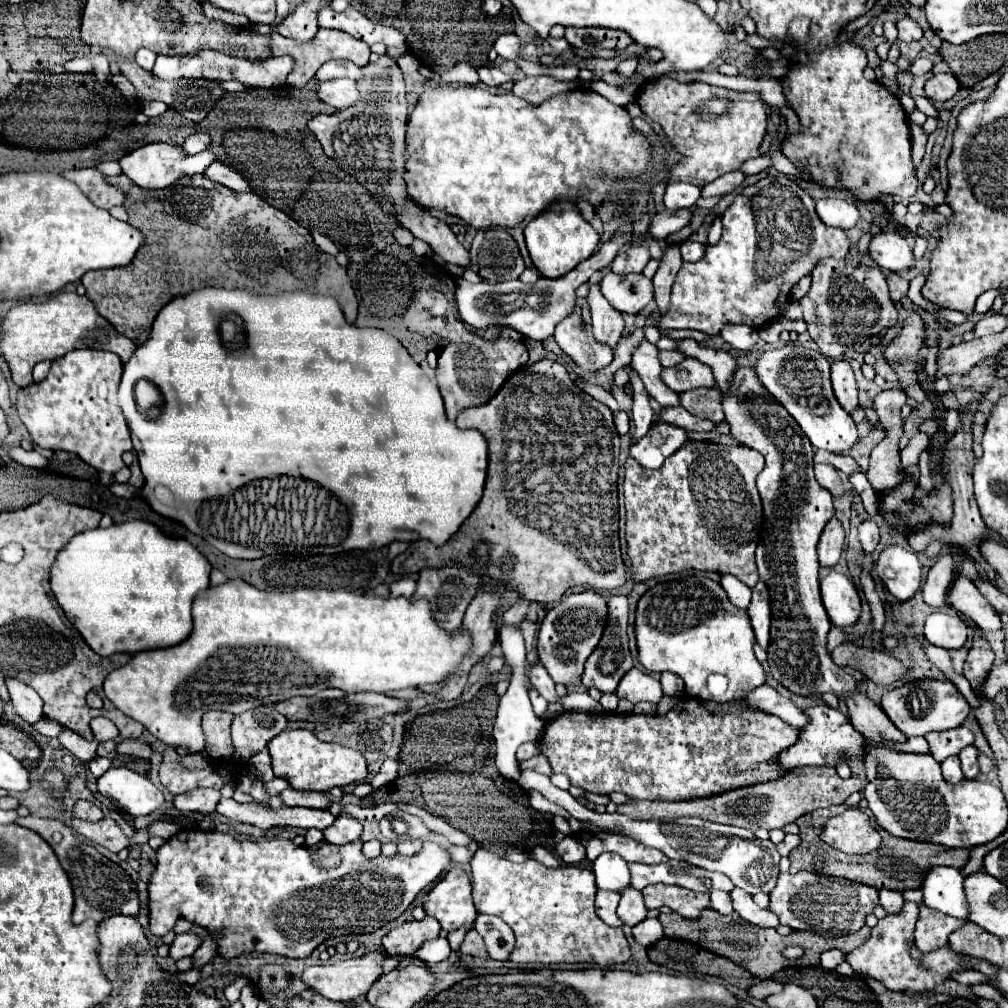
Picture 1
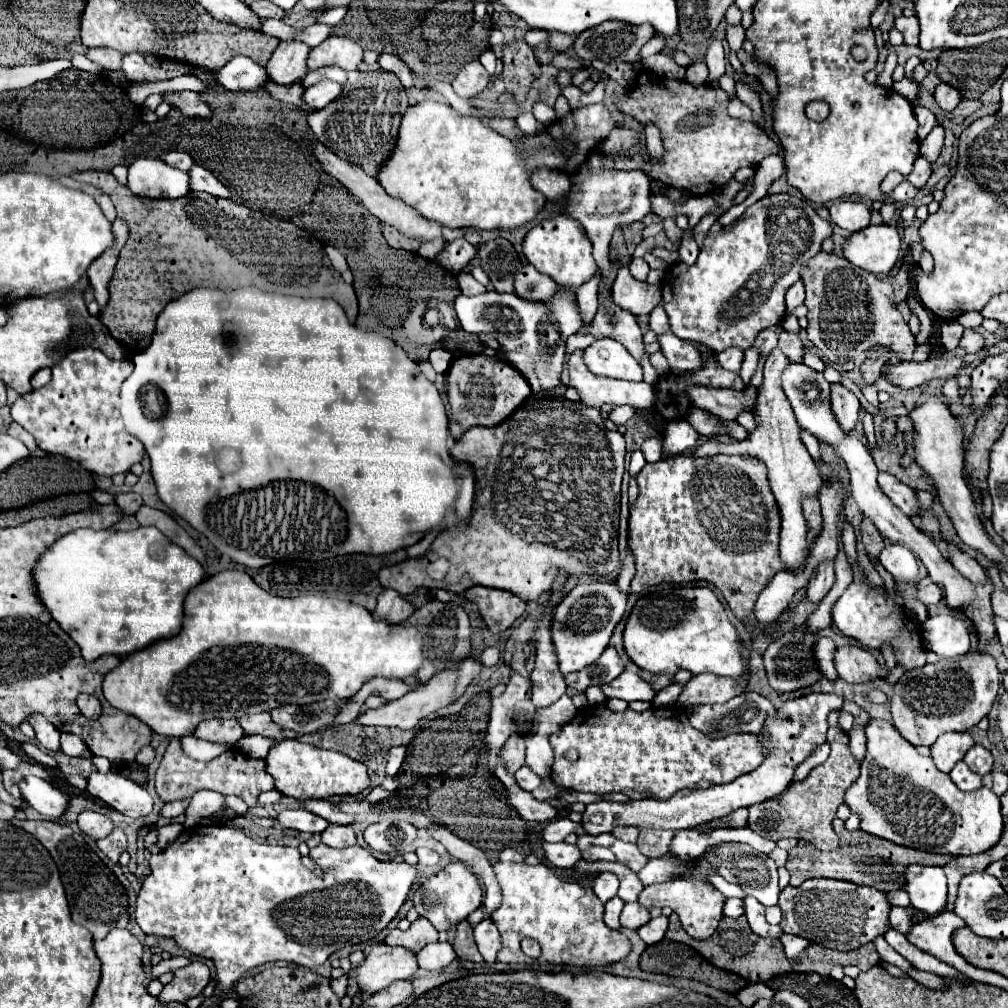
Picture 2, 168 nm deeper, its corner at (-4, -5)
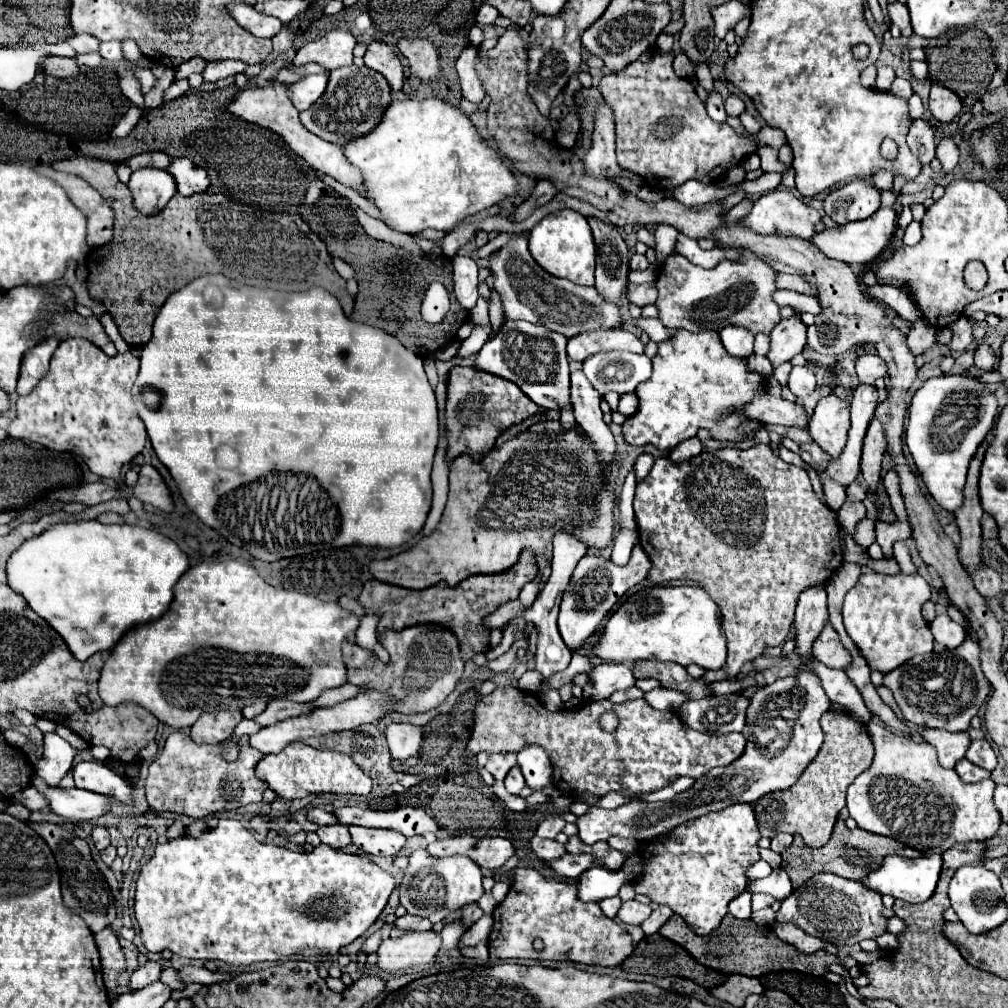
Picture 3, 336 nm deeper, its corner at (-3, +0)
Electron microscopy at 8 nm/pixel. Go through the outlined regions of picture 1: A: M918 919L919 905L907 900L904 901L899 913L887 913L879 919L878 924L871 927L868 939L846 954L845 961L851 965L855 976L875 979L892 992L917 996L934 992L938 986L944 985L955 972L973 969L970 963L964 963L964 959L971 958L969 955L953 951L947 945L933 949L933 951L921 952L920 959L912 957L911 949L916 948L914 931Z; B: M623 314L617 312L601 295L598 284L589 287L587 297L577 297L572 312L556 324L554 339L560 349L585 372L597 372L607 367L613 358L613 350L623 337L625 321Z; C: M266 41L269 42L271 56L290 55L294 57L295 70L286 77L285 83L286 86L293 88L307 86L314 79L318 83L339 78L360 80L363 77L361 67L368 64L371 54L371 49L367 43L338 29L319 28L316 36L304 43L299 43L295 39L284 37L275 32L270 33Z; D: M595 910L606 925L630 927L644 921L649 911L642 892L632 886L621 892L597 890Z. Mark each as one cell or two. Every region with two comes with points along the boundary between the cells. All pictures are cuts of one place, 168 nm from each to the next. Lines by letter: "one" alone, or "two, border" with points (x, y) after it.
A: one
B: two, border (587, 297), (593, 335), (613, 349)
C: two, border (360, 68), (354, 62), (347, 59), (331, 59), (315, 72), (315, 78)
D: two, border (621, 892), (616, 913), (623, 924)

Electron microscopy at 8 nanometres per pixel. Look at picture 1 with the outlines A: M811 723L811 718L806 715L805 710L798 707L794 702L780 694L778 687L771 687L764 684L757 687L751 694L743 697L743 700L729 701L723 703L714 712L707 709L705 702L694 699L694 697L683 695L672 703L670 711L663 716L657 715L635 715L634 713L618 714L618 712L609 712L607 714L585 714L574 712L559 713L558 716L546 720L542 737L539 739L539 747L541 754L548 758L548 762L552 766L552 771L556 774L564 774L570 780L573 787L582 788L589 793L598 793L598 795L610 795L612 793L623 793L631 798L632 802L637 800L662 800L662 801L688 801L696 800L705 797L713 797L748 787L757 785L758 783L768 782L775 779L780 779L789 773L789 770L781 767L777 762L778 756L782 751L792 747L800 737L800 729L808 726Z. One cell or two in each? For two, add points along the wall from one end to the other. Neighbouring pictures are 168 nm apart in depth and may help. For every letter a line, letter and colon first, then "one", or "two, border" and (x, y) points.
A: two, border (742, 701), (748, 705), (776, 714), (785, 722), (799, 729)

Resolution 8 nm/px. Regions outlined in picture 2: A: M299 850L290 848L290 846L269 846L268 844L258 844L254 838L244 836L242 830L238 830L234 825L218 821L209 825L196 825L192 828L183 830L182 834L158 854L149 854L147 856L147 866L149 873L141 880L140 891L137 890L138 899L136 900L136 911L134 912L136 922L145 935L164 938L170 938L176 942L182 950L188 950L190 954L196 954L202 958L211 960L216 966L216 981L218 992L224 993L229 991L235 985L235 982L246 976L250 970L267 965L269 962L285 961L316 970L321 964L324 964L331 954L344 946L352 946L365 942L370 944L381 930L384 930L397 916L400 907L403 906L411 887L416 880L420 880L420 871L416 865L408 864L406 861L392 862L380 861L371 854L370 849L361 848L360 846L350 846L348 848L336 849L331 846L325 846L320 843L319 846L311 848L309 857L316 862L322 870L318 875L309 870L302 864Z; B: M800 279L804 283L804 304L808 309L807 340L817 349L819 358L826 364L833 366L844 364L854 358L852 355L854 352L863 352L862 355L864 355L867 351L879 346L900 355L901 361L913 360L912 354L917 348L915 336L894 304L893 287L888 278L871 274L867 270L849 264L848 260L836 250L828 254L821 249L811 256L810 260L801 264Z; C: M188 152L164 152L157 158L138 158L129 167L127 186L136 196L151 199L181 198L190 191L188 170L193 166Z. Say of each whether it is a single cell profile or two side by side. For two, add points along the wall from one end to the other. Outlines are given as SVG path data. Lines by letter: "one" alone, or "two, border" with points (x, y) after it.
A: one
B: one
C: two, border (156, 158), (172, 165), (187, 173)

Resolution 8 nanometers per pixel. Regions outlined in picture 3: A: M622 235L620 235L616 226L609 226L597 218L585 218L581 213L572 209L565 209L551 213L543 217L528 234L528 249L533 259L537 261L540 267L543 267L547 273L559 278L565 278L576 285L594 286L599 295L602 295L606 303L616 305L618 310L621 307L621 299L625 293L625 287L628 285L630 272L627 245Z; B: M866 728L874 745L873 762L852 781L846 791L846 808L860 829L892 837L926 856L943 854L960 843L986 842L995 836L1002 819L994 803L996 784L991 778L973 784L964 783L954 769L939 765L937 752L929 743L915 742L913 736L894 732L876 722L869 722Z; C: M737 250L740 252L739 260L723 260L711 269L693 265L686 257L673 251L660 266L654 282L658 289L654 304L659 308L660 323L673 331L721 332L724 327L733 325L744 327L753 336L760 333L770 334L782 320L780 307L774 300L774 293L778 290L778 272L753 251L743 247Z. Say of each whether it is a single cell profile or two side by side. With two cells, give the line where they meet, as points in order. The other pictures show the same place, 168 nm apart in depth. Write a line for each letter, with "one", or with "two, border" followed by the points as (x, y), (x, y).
A: two, border (588, 218), (587, 222), (595, 246), (594, 285)
B: one
C: one

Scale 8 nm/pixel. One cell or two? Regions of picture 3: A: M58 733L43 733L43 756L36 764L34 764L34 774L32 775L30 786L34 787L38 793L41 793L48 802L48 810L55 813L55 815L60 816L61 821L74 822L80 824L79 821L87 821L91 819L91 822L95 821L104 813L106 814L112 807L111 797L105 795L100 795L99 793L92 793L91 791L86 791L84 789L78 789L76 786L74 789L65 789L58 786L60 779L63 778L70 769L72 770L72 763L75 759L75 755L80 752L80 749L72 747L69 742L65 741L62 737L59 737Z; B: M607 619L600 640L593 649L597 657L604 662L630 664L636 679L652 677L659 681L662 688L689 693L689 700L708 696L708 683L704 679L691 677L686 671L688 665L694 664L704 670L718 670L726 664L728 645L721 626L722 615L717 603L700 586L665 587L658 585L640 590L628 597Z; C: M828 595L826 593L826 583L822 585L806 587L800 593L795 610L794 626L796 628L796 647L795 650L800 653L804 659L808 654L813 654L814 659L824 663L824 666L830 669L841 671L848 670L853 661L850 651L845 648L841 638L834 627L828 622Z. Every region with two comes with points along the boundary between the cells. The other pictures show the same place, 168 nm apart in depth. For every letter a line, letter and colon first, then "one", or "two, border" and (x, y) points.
A: two, border (34, 774), (36, 773), (52, 786), (57, 786)
B: two, border (632, 665), (637, 660), (657, 659), (678, 662), (685, 668)
C: two, border (828, 622), (814, 639), (811, 645), (812, 653)

